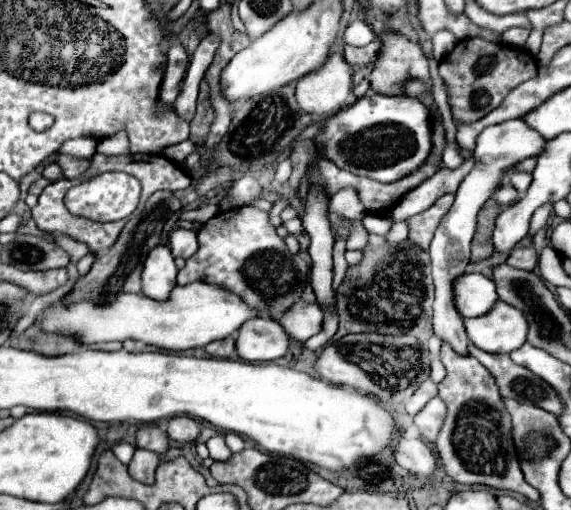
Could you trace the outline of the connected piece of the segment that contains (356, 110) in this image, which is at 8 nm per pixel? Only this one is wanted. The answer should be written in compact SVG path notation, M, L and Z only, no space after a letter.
M375 94L371 98L359 98L353 106L329 118L325 130L315 138L315 146L319 146L327 154L327 160L335 162L343 170L373 178L377 182L395 182L423 166L423 160L427 160L431 154L431 134L433 134L431 112L427 106L423 106L423 102L407 96Z

